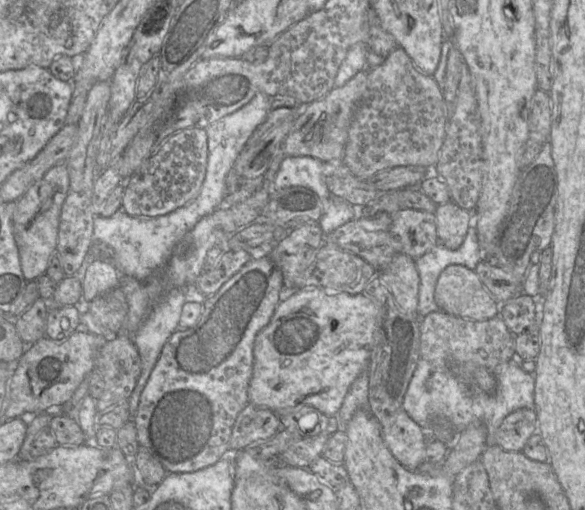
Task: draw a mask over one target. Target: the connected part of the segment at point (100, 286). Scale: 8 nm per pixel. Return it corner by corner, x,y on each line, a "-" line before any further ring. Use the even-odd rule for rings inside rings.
95,260
86,270
82,281
83,299
91,302
99,295
119,286
119,271
110,263

